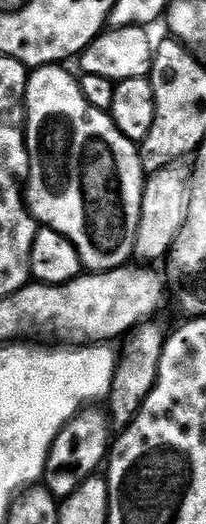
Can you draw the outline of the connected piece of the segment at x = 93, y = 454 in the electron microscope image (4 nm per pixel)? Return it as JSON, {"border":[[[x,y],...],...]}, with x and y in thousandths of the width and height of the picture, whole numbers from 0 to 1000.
{"border":[[[476,777],[403,781],[301,817],[291,830],[272,830],[223,878],[199,924],[223,927],[228,939],[257,948],[311,952],[330,945],[350,945],[350,937],[369,937],[369,929],[388,929],[388,922],[461,908],[500,893],[539,845],[544,830],[519,790]]]}

